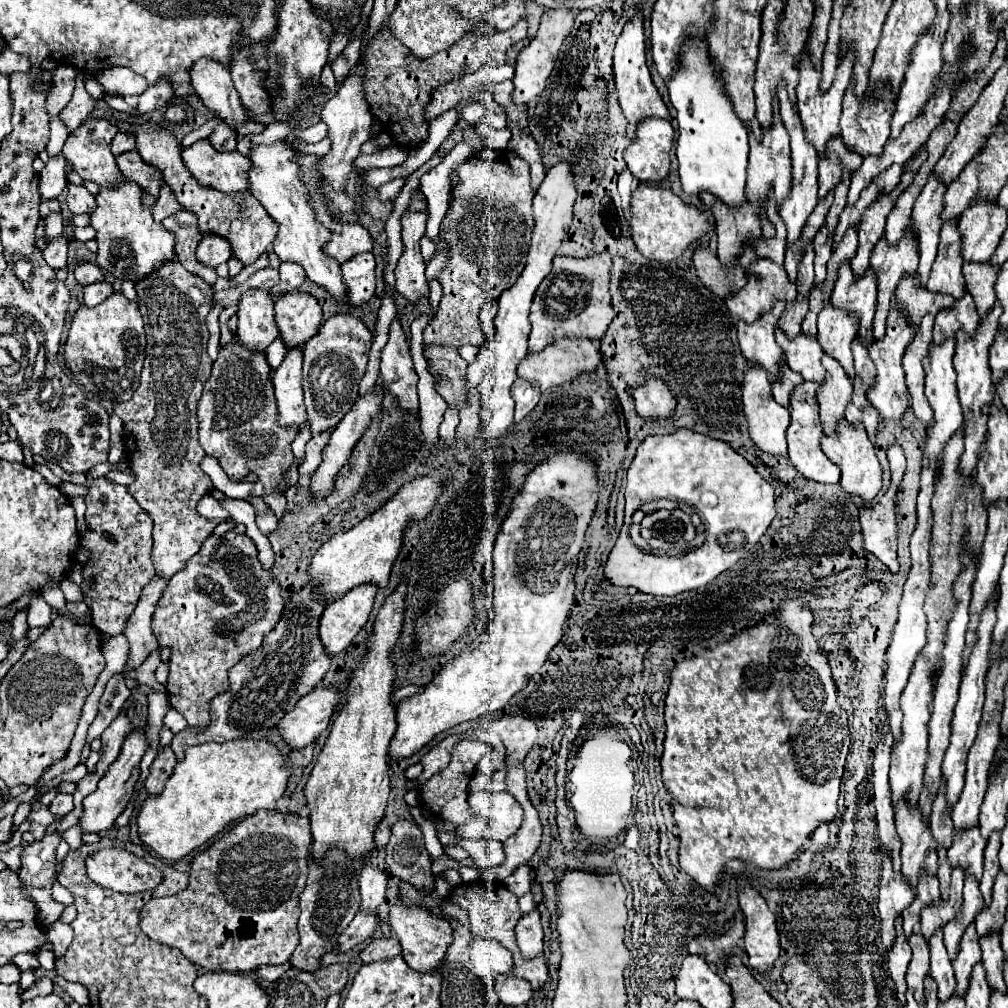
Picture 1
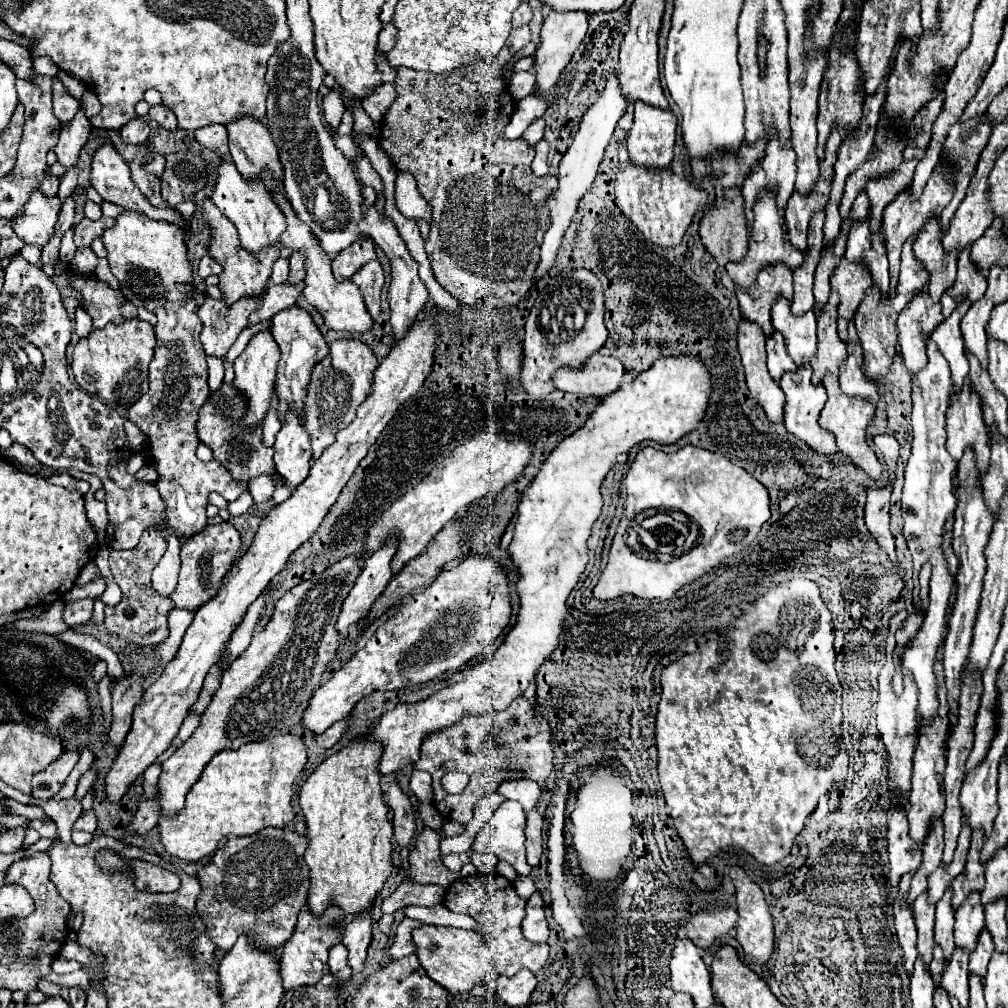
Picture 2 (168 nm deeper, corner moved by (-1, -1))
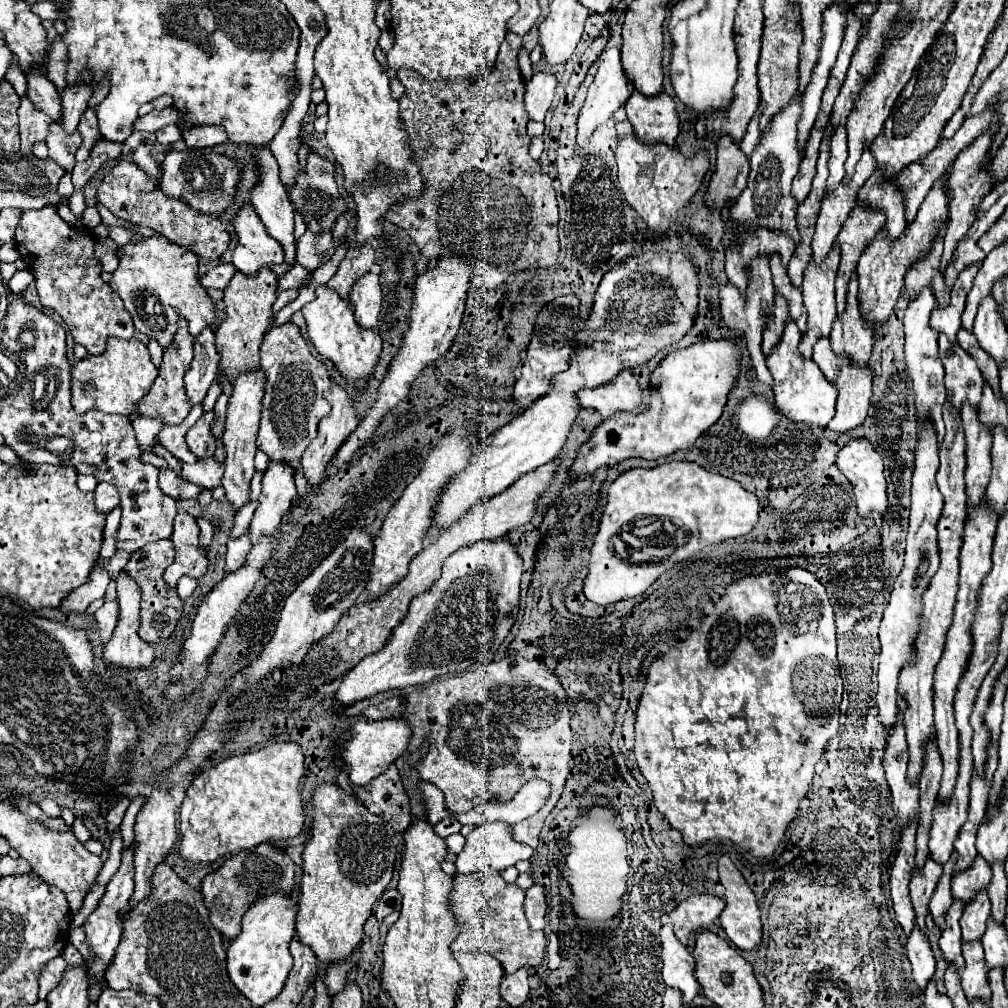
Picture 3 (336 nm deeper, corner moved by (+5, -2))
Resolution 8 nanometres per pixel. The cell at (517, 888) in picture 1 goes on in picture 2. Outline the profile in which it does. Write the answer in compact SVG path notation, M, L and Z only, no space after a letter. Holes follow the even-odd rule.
M505 800L493 814L493 818L479 832L473 848L477 852L493 854L499 860L507 860L515 872L525 878L531 876L531 866L525 860L525 812L515 800Z

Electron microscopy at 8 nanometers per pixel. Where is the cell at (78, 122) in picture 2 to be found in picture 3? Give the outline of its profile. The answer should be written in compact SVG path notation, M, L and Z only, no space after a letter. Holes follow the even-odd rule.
M67 85L61 93L63 99L63 129L73 133L77 129L77 123L83 115L83 111L87 109L87 101L91 97L93 89L89 89L89 85Z

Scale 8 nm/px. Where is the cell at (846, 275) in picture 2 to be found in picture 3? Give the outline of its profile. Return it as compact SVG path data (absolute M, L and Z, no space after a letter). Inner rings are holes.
M853 209L837 235L837 243L841 247L841 265L835 281L837 289L837 313L845 309L845 293L847 293L847 283L857 267L857 261L861 253L865 251L867 243L877 235L877 231L885 225L885 217L877 213L875 209Z

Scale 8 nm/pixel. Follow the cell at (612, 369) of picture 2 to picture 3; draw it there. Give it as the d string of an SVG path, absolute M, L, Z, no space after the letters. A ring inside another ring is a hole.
M629 371L619 373L615 383L597 389L581 389L577 397L585 409L597 409L603 417L611 417L617 411L639 411L645 407L643 391Z

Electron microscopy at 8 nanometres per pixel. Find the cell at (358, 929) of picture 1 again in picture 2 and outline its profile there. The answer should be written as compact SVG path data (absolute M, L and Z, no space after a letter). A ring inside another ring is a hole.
M337 944L329 950L329 970L333 976L337 976L339 982L345 982L351 976L351 966L347 964L347 946Z

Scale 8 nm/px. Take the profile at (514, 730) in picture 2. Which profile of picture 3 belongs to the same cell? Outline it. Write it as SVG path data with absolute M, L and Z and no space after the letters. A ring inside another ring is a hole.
M509 655L499 663L481 665L475 671L455 675L443 681L433 681L429 687L409 693L405 697L391 697L381 705L369 705L363 715L367 719L405 719L411 727L411 741L409 751L417 751L423 739L429 739L429 753L417 765L419 777L427 783L433 783L437 789L445 793L445 805L453 813L471 811L475 805L489 803L489 801L511 801L513 795L535 777L545 779L551 785L551 797L543 807L543 817L529 817L521 823L515 823L513 837L519 843L529 847L537 847L539 833L543 829L545 817L557 805L563 785L569 773L569 751L571 751L571 709L567 703L567 691L563 689L559 677L551 673L543 663L529 661L521 655Z

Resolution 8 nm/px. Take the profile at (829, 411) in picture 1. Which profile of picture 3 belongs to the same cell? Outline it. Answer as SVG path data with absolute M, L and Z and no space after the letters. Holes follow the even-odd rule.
M833 243L833 249L827 253L825 261L815 263L811 259L811 263L805 269L803 301L805 301L805 309L807 309L809 317L807 317L807 333L799 341L799 351L803 353L803 357L811 357L811 349L817 343L819 337L829 337L831 325L837 319L837 311L835 311L835 275L837 275L837 269L839 269L839 259L841 259L841 251L837 249L837 243Z

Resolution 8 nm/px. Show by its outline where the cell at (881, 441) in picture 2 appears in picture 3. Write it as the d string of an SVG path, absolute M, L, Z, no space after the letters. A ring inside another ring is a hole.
M855 439L849 441L839 453L837 453L837 461L835 461L837 469L851 481L853 485L853 493L857 497L857 511L859 515L869 515L873 511L877 513L885 513L887 509L887 481L883 477L883 459L881 455L873 449L873 445L867 439Z

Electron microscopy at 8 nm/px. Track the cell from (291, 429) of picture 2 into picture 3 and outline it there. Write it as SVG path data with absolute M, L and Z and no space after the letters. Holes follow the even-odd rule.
M271 461L265 477L263 489L259 495L259 505L255 509L249 539L255 545L261 537L269 537L277 531L283 515L291 509L291 503L297 495L293 483L293 467L285 465L283 461Z

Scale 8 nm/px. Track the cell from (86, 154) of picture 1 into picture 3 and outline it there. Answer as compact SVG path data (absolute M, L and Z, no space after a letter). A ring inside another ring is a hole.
M119 161L111 169L113 179L103 179L97 199L101 205L105 205L113 215L127 219L137 225L151 227L165 235L167 239L173 239L173 243L183 245L185 249L191 249L195 255L203 259L219 259L227 247L229 247L229 231L227 227L219 221L217 215L201 213L197 209L191 209L185 201L169 197L161 191L159 181L151 175L147 175L143 169L139 169L135 163L129 161Z

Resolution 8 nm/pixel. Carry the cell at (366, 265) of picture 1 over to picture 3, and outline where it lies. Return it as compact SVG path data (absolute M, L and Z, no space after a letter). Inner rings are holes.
M375 271L363 275L353 285L349 305L355 313L355 321L361 329L373 329L379 323L379 311L381 311L381 285L379 275Z

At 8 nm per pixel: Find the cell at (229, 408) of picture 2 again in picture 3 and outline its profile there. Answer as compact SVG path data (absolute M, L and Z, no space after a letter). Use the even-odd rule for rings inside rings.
M205 413L185 435L187 447L197 459L213 457L215 453L215 437L211 435L211 421L213 413Z

